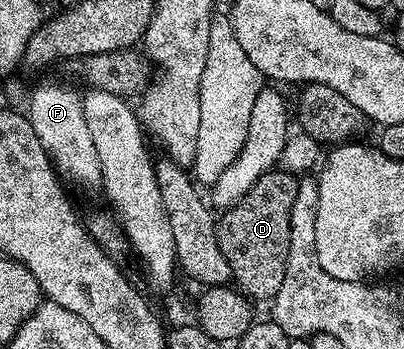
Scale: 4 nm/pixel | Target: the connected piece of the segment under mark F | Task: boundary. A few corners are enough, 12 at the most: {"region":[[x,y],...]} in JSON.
{"region":[[70,84],[32,92],[26,115],[68,182],[98,186],[97,146]]}

